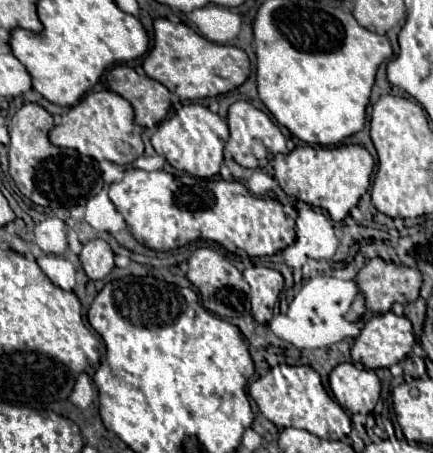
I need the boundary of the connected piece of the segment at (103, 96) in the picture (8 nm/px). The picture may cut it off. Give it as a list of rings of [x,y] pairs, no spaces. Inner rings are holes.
[[[90,91],[88,95],[84,95],[62,117],[62,125],[50,129],[48,137],[50,137],[50,143],[54,143],[58,147],[76,149],[78,153],[94,157],[96,161],[108,159],[108,161],[118,163],[118,165],[132,163],[138,157],[138,143],[140,143],[140,155],[142,155],[142,149],[144,149],[140,133],[138,133],[138,127],[134,123],[132,105],[124,97],[114,93],[114,91]],[[120,143],[126,143],[130,147],[130,151],[122,153],[118,149]]]

